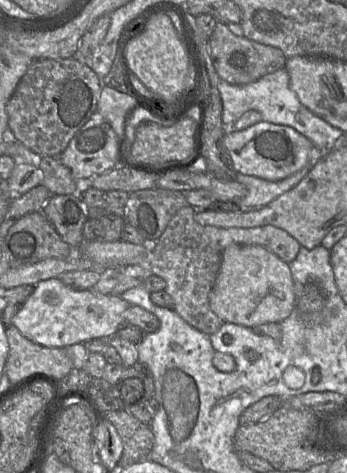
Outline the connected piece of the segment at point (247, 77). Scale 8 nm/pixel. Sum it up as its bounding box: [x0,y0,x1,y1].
[209,21,287,85]

